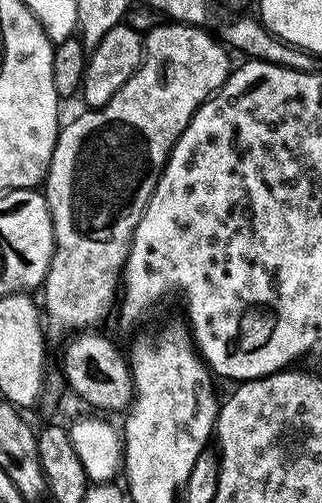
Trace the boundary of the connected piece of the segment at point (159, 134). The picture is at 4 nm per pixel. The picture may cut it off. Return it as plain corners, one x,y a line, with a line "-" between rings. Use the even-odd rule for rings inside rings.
165,23
152,29
143,38
142,60
132,78
101,109
84,111
81,117
74,118
69,125
67,122
59,130
46,178
56,249
42,286
43,308
46,313
48,308
54,320
64,325
80,325
76,327
95,326
92,324
103,319
108,301
113,299
115,291
117,294
132,236
158,183
160,170
168,162
172,148
182,131
186,131
190,119
223,87
234,68
234,61
228,58
229,50
219,40
216,42
208,31
183,23

